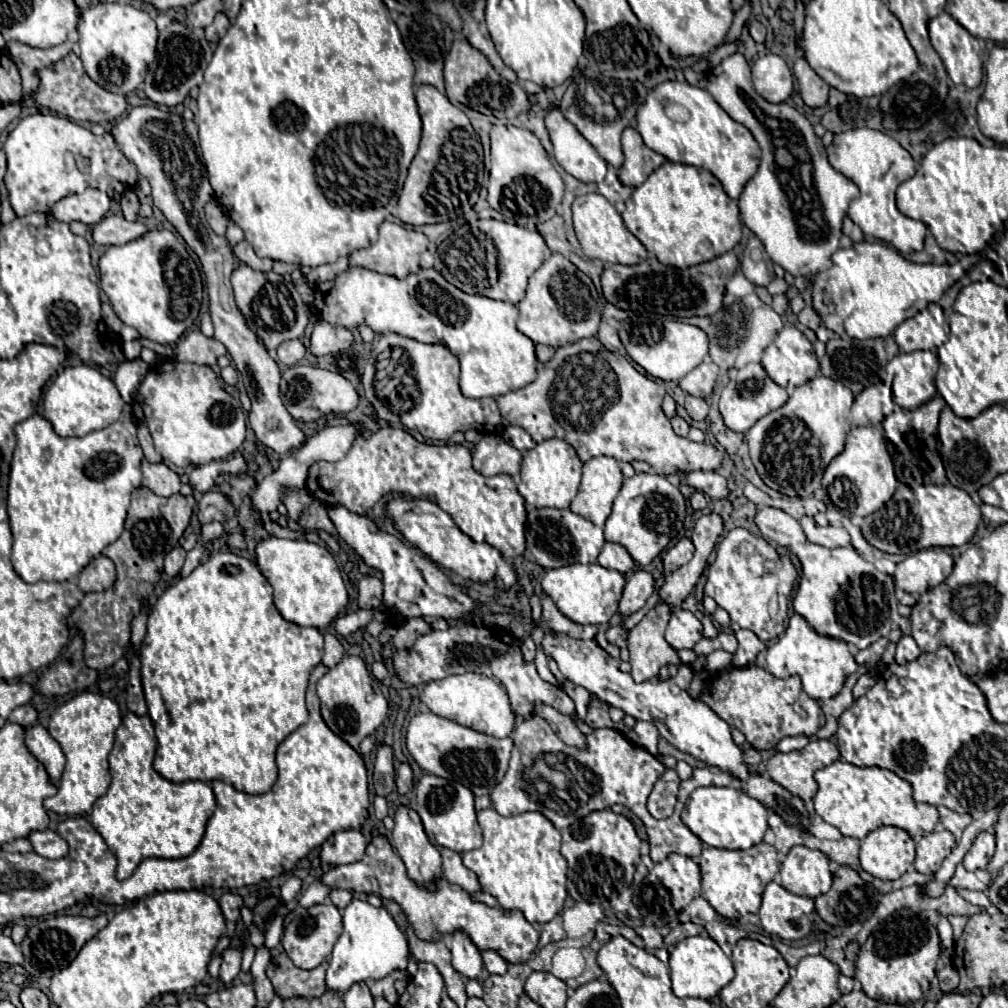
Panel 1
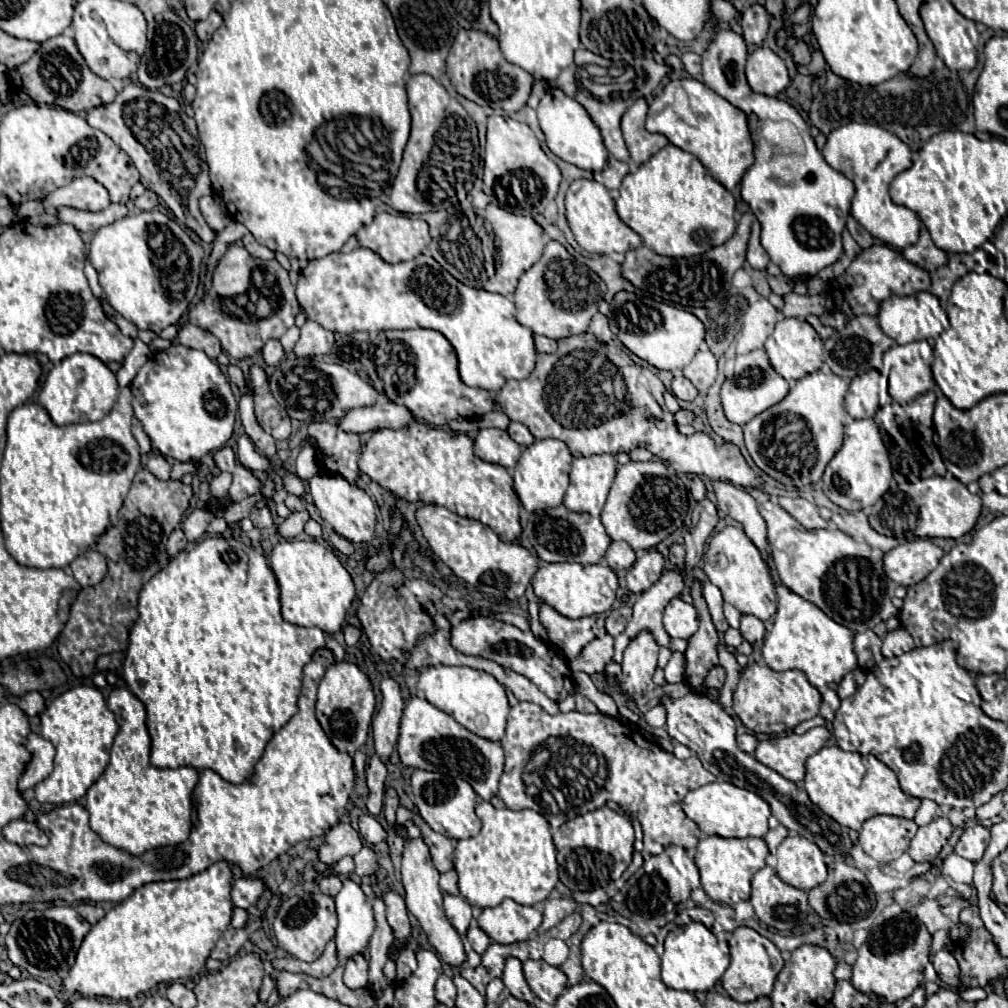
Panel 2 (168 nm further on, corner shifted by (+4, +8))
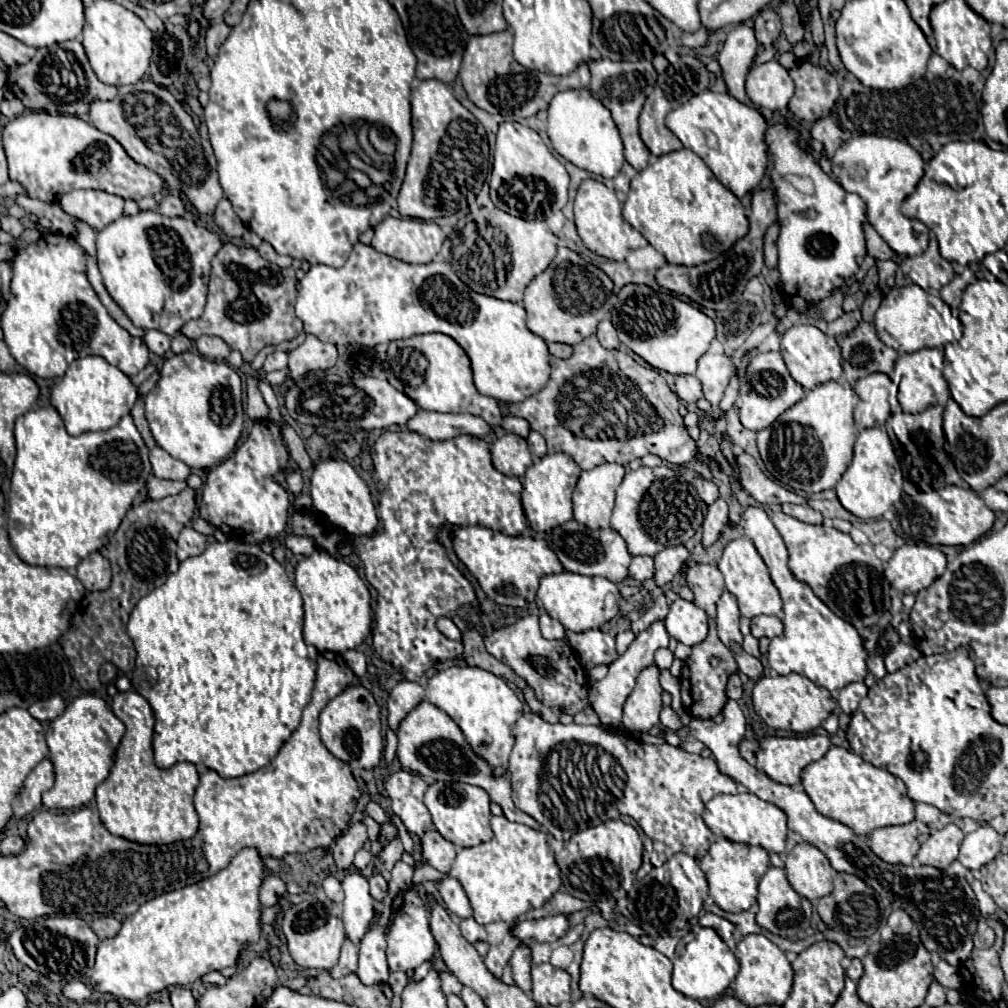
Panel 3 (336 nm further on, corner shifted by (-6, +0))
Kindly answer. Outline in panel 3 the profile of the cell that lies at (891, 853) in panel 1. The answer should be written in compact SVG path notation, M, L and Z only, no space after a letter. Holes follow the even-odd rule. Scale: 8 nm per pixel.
M917 820L901 826L877 828L869 836L869 848L889 864L911 864L919 846L927 840L929 828Z

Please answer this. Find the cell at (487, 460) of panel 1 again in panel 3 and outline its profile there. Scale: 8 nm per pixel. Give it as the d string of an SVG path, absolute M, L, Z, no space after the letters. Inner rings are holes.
M505 434L491 446L491 462L505 476L521 478L531 466L531 452L521 436Z

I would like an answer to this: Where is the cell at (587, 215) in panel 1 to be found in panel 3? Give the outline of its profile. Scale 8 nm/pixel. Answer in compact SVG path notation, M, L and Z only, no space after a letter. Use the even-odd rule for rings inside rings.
M597 180L581 182L581 186L577 190L577 198L575 198L577 232L583 240L583 244L591 252L605 256L609 260L617 260L617 262L621 262L627 256L627 252L647 246L647 240L629 222L623 220L621 210L623 210L623 204L617 200L615 190L607 188L603 182L597 182Z

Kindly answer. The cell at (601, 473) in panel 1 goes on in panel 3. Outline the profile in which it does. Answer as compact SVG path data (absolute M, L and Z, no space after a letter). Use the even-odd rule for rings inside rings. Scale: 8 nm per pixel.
M601 464L585 470L573 490L573 516L587 528L609 528L615 492L625 476L621 464Z

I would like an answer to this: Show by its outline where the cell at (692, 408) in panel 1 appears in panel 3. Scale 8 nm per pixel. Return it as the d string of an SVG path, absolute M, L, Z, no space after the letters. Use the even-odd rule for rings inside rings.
M675 376L675 394L683 402L695 404L699 398L703 398L701 382L695 376Z

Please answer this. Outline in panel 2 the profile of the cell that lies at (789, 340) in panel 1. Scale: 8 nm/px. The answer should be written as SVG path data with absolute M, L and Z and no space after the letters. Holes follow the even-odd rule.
M783 318L781 322L777 322L773 334L765 342L765 350L775 372L781 374L785 380L799 380L805 374L811 374L823 366L823 342L813 326L805 320Z

